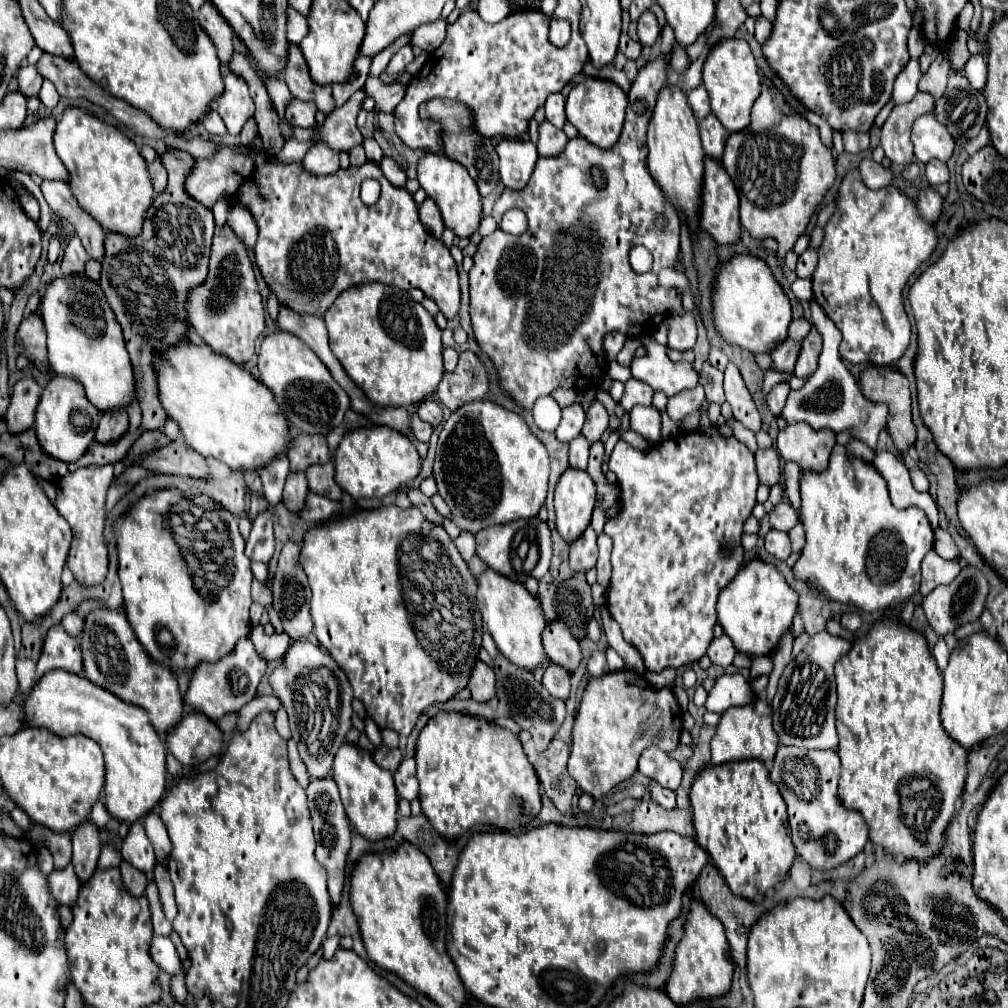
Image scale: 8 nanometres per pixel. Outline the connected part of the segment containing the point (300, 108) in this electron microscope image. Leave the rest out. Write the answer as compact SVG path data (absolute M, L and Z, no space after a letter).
M289 100L287 108L285 108L285 118L289 120L291 126L299 126L299 128L313 128L315 126L315 112L317 106L313 102L303 102L303 100Z

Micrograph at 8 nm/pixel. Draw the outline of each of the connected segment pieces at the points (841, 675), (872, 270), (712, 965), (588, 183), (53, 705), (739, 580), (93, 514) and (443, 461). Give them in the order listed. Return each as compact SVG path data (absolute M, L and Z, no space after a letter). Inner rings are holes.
M886 620L877 622L871 626L871 630L867 634L863 634L861 638L857 638L851 646L851 650L835 664L835 678L837 678L837 736L839 736L839 746L837 746L837 754L839 754L841 762L841 780L839 780L839 798L845 804L845 808L859 812L867 826L869 826L869 836L875 844L883 846L889 854L895 856L905 856L905 858L919 858L925 860L929 856L933 856L939 848L941 842L945 840L945 828L955 812L957 800L963 794L963 786L965 786L965 776L967 776L967 768L965 768L965 758L967 758L967 750L957 744L941 726L941 690L943 690L943 678L939 674L939 668L935 664L935 658L929 652L927 640L921 632L909 628L898 620Z
M857 170L843 178L835 200L835 214L825 226L825 238L819 246L819 262L813 272L813 298L843 334L839 344L843 360L853 364L871 362L889 366L901 358L911 340L911 324L903 308L903 288L913 272L931 256L935 246L937 234L933 226L917 216L917 208L909 196L895 186L869 190Z
M693 898L689 914L683 924L683 936L675 948L673 972L667 980L665 992L675 1004L687 1006L697 998L727 994L731 986L731 974L733 974L733 964L729 958L729 942L725 938L725 930L721 922L707 910L707 906L701 900Z
M659 56L655 58L653 62L645 64L631 90L629 90L629 106L627 106L627 118L625 118L625 126L623 126L623 134L619 138L619 142L613 146L613 148L597 148L593 146L589 140L585 140L583 136L577 136L573 140L567 142L565 150L553 158L539 158L537 160L537 166L535 166L535 172L533 172L533 178L529 180L529 184L523 188L523 190L511 190L511 188L505 188L503 194L495 200L495 206L493 206L493 212L491 216L495 218L495 222L501 222L501 216L511 210L511 208L519 208L525 212L527 220L529 220L529 230L523 234L523 236L513 236L513 234L507 234L503 232L501 228L497 228L491 236L483 238L481 246L477 248L473 260L475 260L475 266L471 268L469 272L469 292L471 292L471 322L473 322L473 334L481 346L483 352L489 354L489 358L495 362L495 368L499 372L499 380L501 380L501 386L503 390L507 390L521 406L525 408L533 408L535 400L541 398L541 396L549 396L555 388L563 386L563 388L575 388L575 390L583 390L583 388L589 388L593 384L599 382L599 378L605 374L605 354L603 354L603 336L609 334L609 332L623 332L625 336L629 338L643 338L643 336L653 336L655 330L659 328L659 324L667 318L669 312L683 312L683 304L681 304L681 296L671 288L671 290L665 290L659 286L659 272L663 268L675 268L677 264L677 258L679 258L679 216L677 216L677 210L673 206L669 206L669 202L665 202L665 194L661 190L661 186L657 184L657 180L651 176L649 172L649 166L647 166L647 124L651 120L651 114L653 114L653 106L655 106L655 98L657 98L657 92L661 90L661 86L665 84L667 80L667 68L671 64L671 56ZM657 214L665 214L665 218L669 220L669 226L667 226L667 234L659 234L655 228L653 228L653 222L655 222L655 216ZM633 246L645 246L651 254L653 254L653 268L645 274L635 274L631 264L629 264L629 250Z
M51 670L41 676L41 680L27 694L23 708L23 728L45 728L55 736L73 736L83 734L93 738L105 756L105 806L111 816L123 822L137 822L159 804L165 792L165 744L157 730L151 726L147 712L141 706L129 704L119 696L95 686L83 676L77 676L67 670Z
M759 558L741 566L737 576L719 594L717 616L725 634L733 640L739 652L749 656L771 656L781 634L791 626L797 612L797 594L773 564Z
M87 466L79 468L69 476L63 476L57 484L57 498L55 508L59 514L69 522L73 530L73 542L67 556L67 566L73 576L87 584L97 586L103 582L107 574L107 546L103 542L103 528L105 528L105 494L113 480L113 466Z
M473 400L443 424L433 476L439 496L451 508L451 520L477 534L487 526L537 516L547 496L549 456L519 414L491 400Z

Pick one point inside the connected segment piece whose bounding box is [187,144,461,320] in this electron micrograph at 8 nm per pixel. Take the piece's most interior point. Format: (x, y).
(317, 239)

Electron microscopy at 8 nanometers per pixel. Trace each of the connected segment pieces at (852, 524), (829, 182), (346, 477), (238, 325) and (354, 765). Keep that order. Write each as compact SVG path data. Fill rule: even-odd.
M835 446L829 468L825 472L803 472L799 484L799 520L807 534L807 546L793 566L795 580L817 584L829 600L855 604L865 612L905 604L919 592L921 562L935 542L933 528L923 510L897 510L891 504L887 482L873 464L847 454L845 446ZM871 570L877 570L883 578L875 578ZM887 576L889 592L879 588L881 582L887 582Z
M763 76L763 90L761 90L759 98L757 98L755 104L753 104L749 130L741 130L741 132L733 132L733 134L729 134L729 138L727 138L727 142L725 142L725 152L723 152L721 164L723 164L723 168L727 170L727 174L731 176L733 184L735 184L735 188L737 188L737 192L739 192L739 198L741 198L741 224L743 224L743 228L745 228L753 238L757 238L757 240L767 238L767 236L775 238L775 240L779 242L779 254L781 254L781 256L785 256L785 254L793 248L795 240L805 232L811 214L813 214L815 208L821 204L825 192L827 192L827 190L833 186L833 182L835 182L835 160L833 160L833 156L831 156L831 150L821 142L819 128L813 126L813 124L811 124L807 118L803 118L801 114L797 114L797 112L785 102L785 96L783 96L783 104L777 104L777 90L775 90L773 80L771 80L769 76Z
M365 426L345 432L341 444L333 452L335 464L335 482L357 498L383 498L389 492L413 482L421 470L417 450L411 442L387 426Z
M227 224L215 228L209 274L205 282L187 294L185 312L189 324L215 352L225 354L235 364L245 364L253 358L255 340L263 330L265 312L247 246Z
M345 742L335 754L333 780L339 786L339 794L347 812L349 822L367 840L381 840L393 834L397 826L397 792L393 784L393 774L373 760L373 756L359 748L357 744Z

